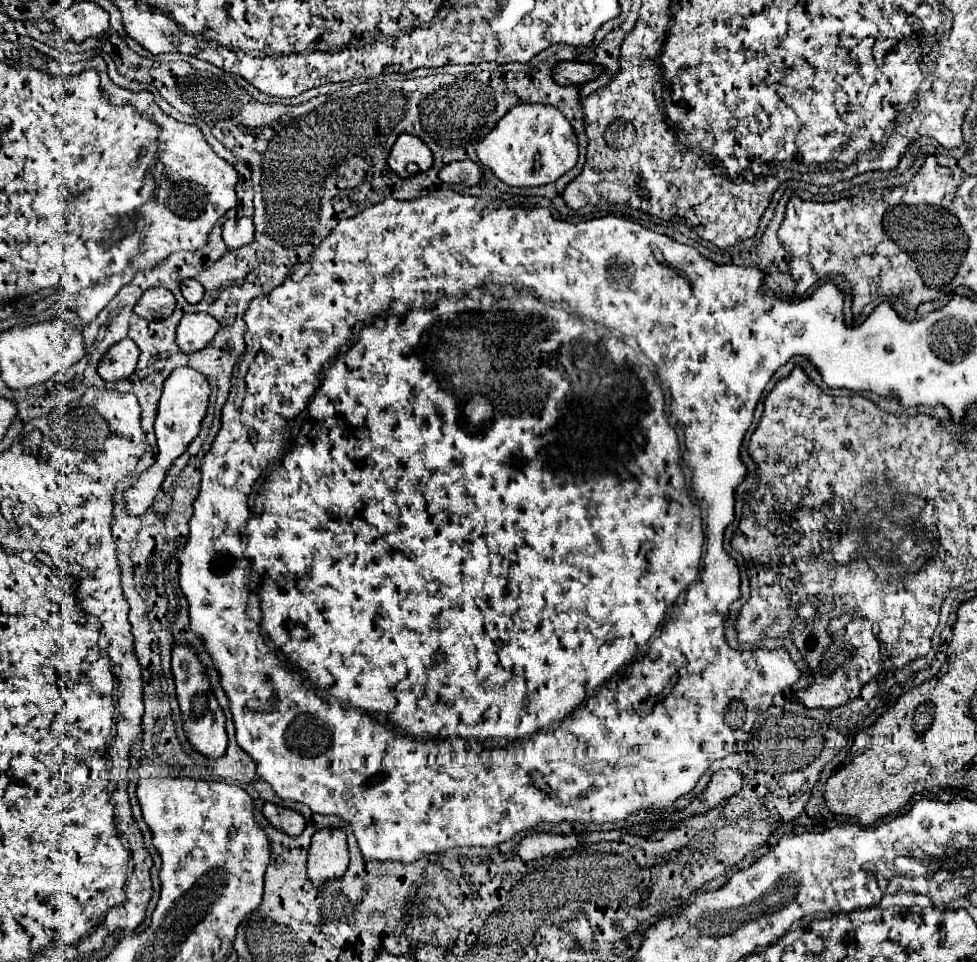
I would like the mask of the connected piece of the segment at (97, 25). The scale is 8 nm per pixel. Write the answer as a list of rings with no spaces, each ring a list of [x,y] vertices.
[[[90,1],[74,3],[70,9],[66,9],[54,23],[60,31],[68,33],[68,37],[76,43],[82,43],[88,37],[102,35],[110,29],[108,13]]]

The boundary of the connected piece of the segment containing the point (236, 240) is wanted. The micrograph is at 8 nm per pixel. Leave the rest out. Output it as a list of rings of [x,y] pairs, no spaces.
[[[252,217],[240,219],[226,219],[222,225],[222,237],[228,249],[238,249],[242,245],[252,243],[254,239],[254,221]]]

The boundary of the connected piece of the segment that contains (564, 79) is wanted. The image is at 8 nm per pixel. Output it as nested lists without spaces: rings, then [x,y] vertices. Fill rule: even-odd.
[[[558,61],[554,65],[554,81],[558,85],[570,85],[570,83],[586,83],[598,77],[602,69],[592,63],[578,63],[578,61]]]

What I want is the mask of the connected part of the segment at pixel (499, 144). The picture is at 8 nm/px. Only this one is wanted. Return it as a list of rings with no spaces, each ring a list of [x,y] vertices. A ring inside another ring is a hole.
[[[516,105],[476,145],[478,159],[510,187],[538,187],[554,183],[578,161],[578,139],[568,119],[552,105]]]

